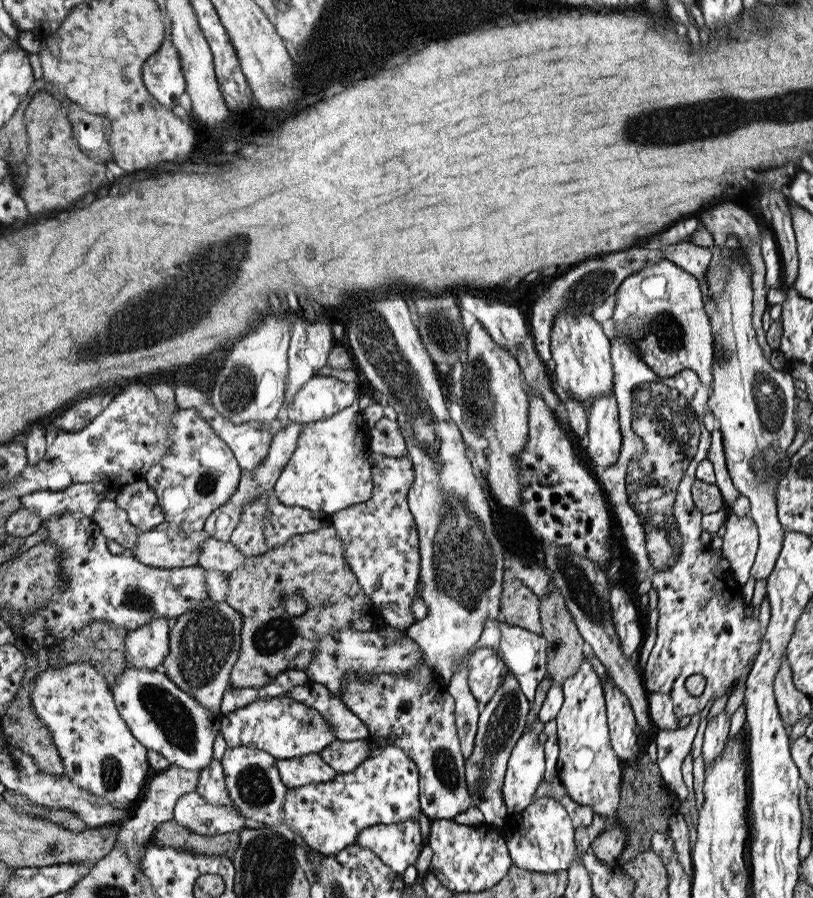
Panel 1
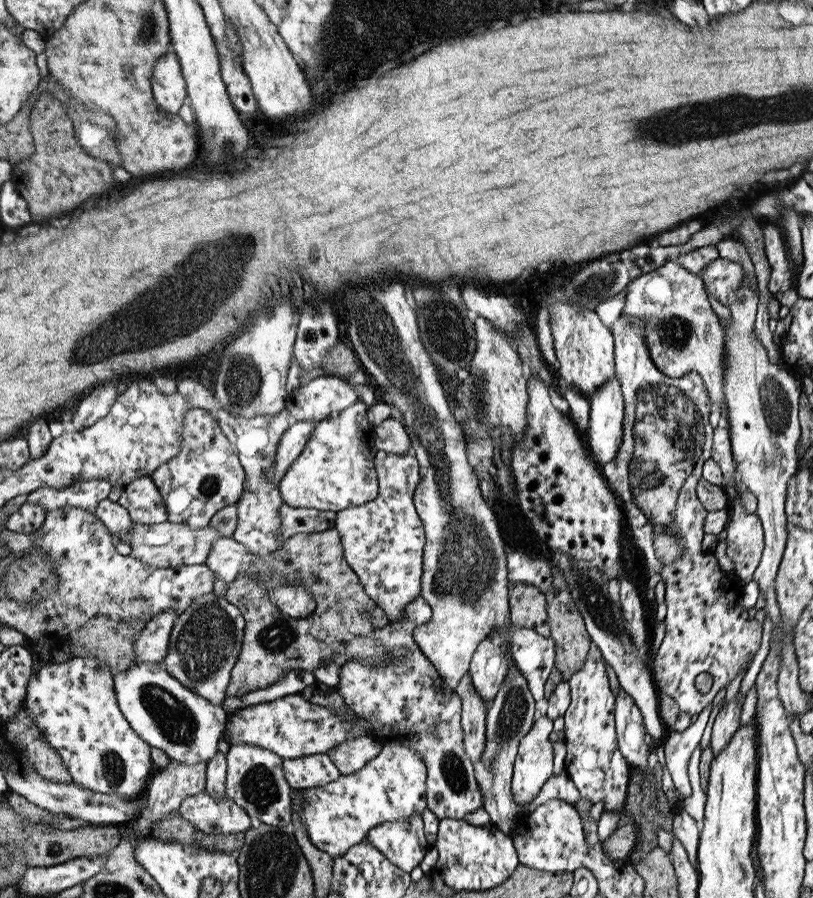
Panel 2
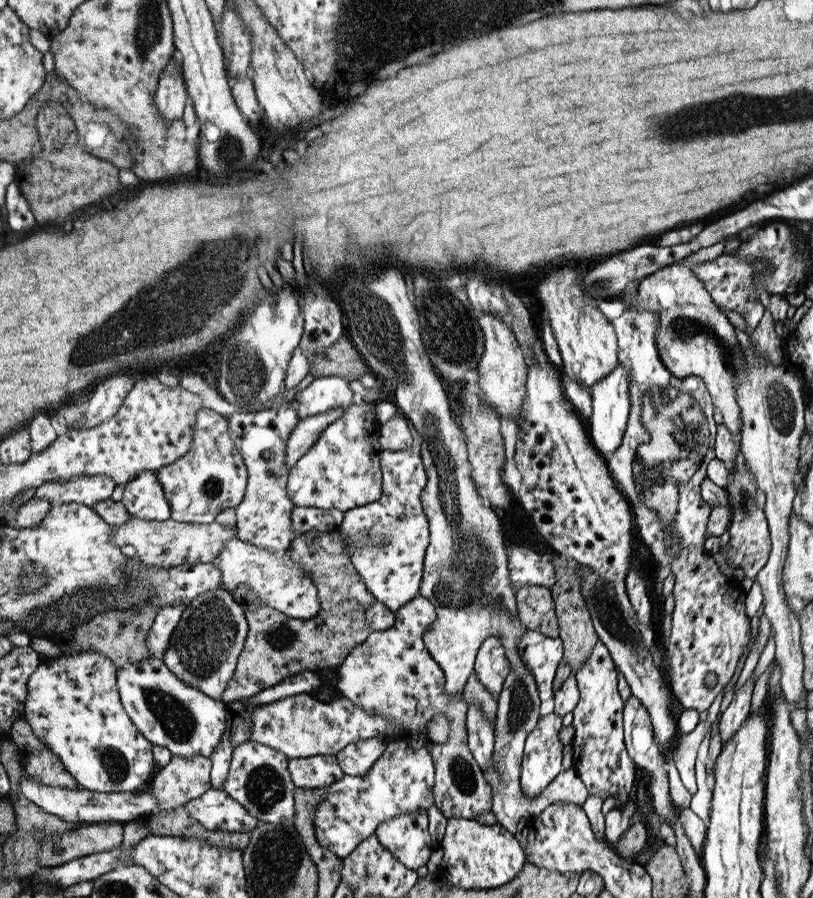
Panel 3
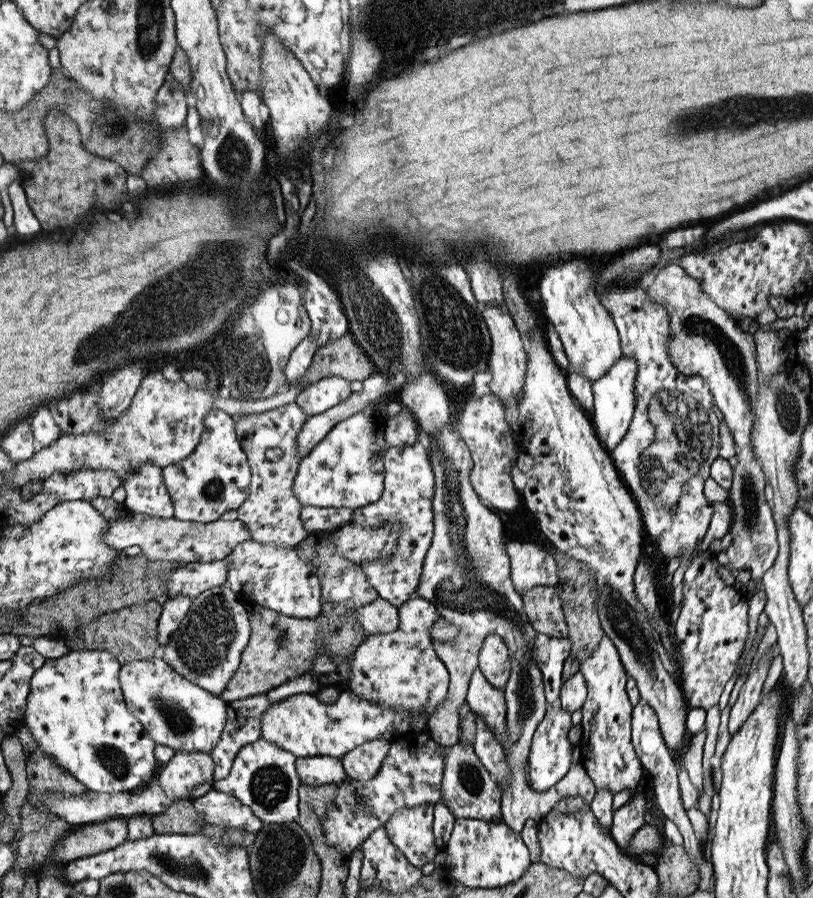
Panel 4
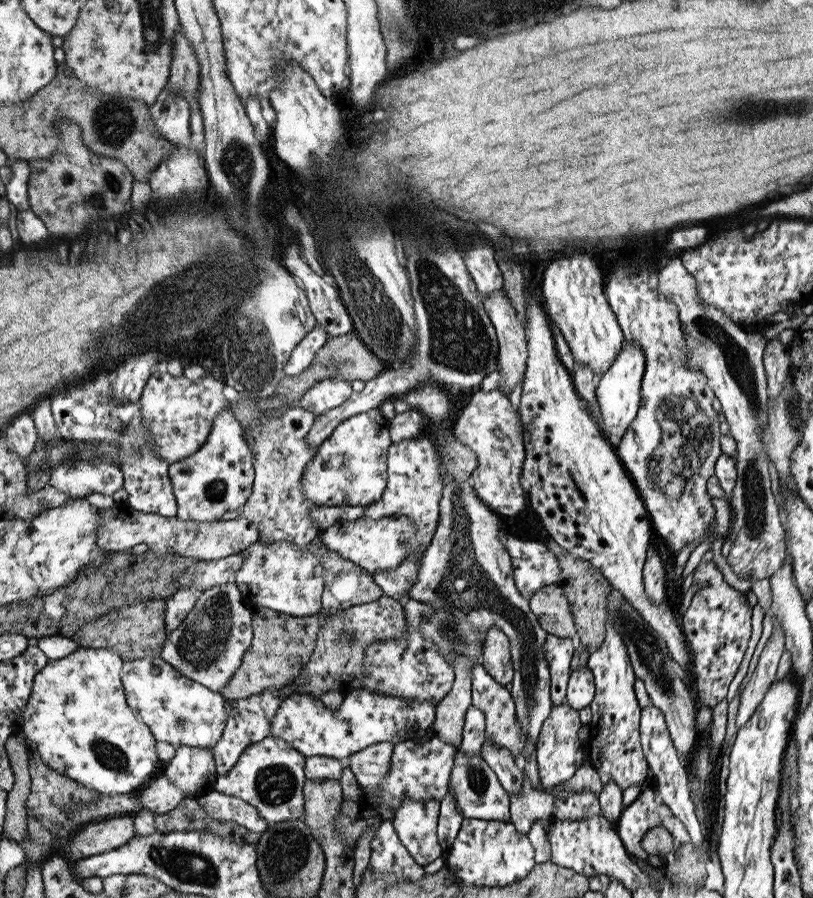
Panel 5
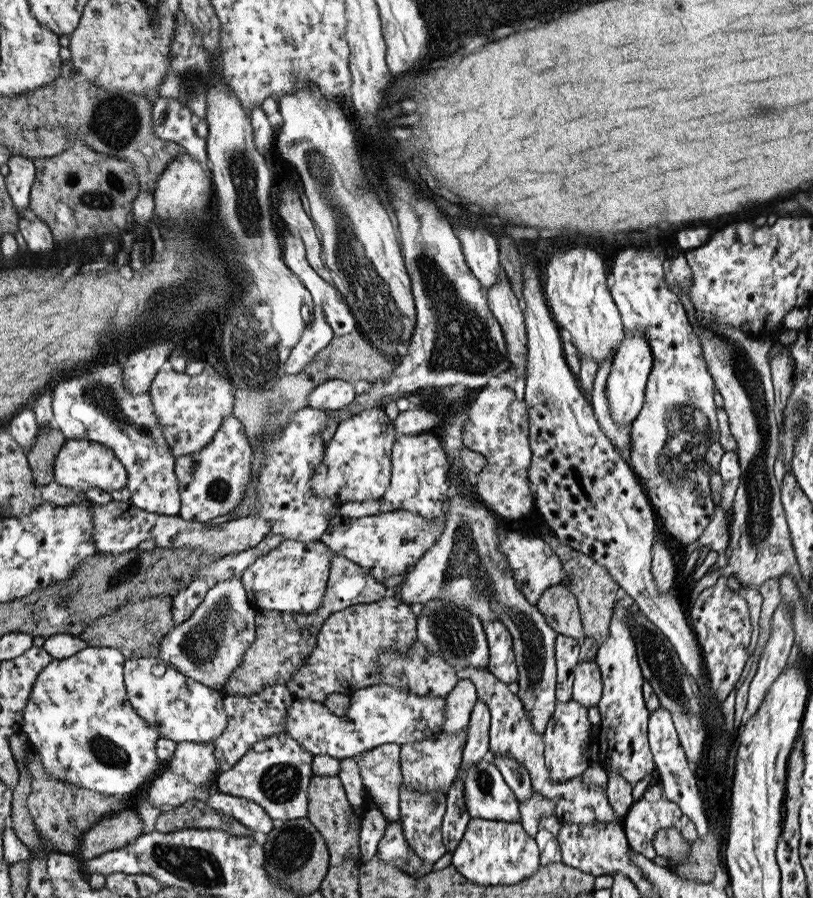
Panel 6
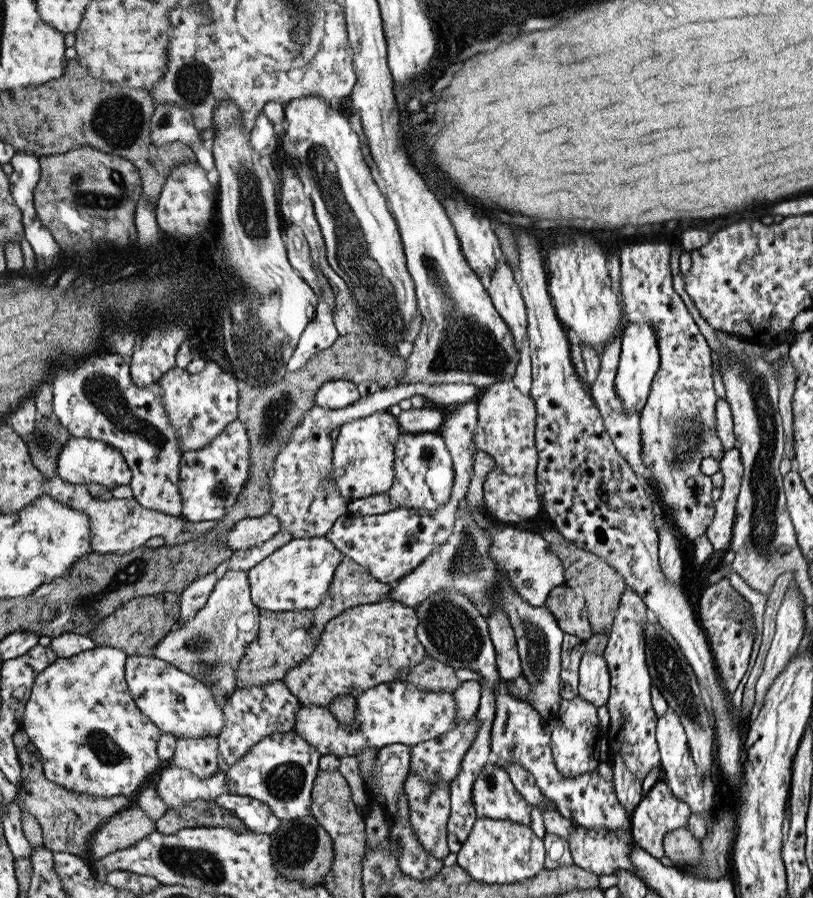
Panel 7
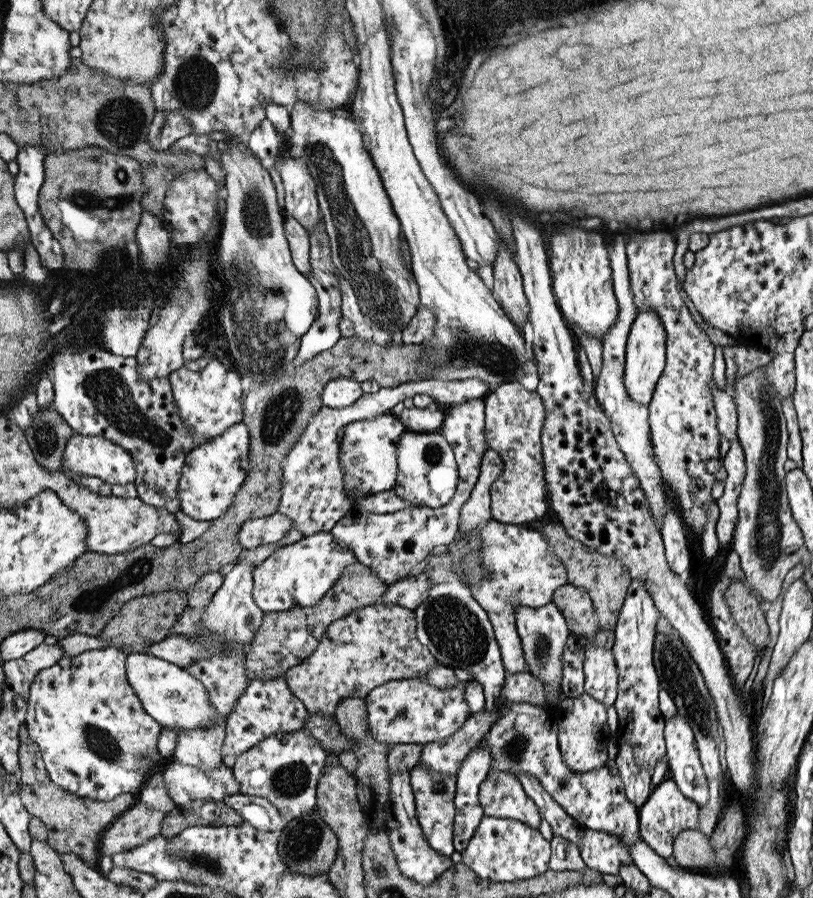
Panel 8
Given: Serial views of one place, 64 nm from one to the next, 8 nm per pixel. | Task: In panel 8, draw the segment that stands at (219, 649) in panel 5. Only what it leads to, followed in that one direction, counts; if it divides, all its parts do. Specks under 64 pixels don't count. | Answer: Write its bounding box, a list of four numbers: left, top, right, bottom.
[145,564,263,670]

